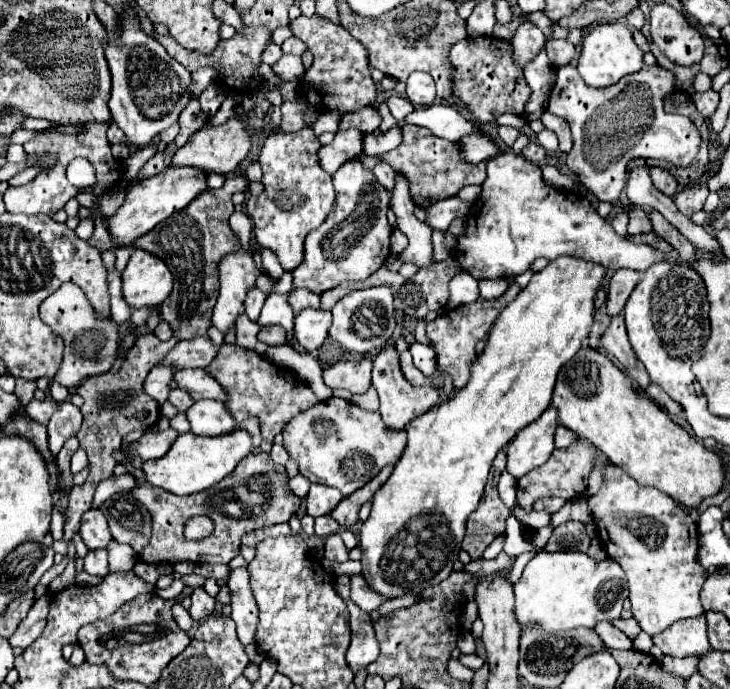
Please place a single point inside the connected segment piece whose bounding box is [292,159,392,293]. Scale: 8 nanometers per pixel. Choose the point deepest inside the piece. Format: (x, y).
(351, 244)

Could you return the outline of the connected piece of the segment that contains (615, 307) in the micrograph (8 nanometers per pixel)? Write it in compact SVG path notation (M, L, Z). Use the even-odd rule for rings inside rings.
M616 271L612 275L610 285L608 285L608 301L606 301L608 315L622 313L628 297L634 291L634 287L638 285L638 281L640 281L638 271Z

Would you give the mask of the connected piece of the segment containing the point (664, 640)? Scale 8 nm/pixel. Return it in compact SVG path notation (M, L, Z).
M704 615L696 619L682 619L676 621L668 631L654 635L654 645L662 649L664 655L670 657L688 657L688 655L704 655L708 653L710 643L706 635L706 619Z

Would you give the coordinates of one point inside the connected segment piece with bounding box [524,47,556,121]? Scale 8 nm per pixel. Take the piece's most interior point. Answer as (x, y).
(539, 75)

